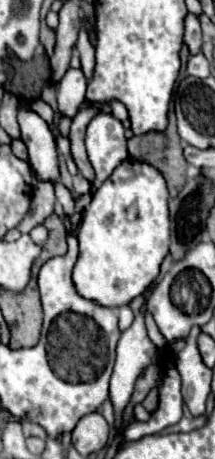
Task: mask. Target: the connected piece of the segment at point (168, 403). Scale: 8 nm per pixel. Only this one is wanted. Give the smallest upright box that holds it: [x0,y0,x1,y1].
[122,366,182,442]

